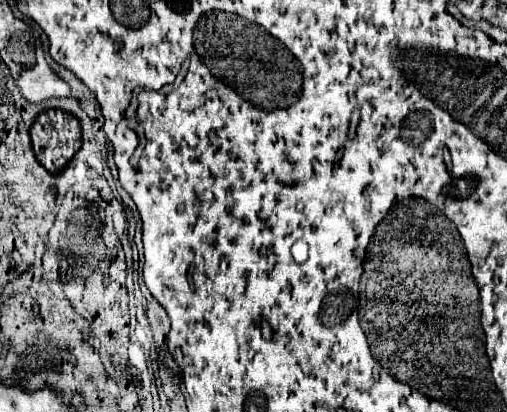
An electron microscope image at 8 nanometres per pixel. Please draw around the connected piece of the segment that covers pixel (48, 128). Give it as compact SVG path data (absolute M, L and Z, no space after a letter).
M45 110L31 126L31 142L37 160L51 174L59 174L81 148L81 124L69 112Z

